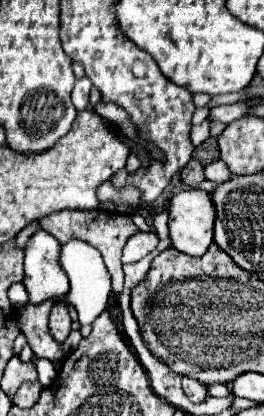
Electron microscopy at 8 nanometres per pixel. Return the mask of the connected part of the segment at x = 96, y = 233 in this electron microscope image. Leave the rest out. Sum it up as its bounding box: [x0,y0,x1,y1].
[41,210,139,294]

